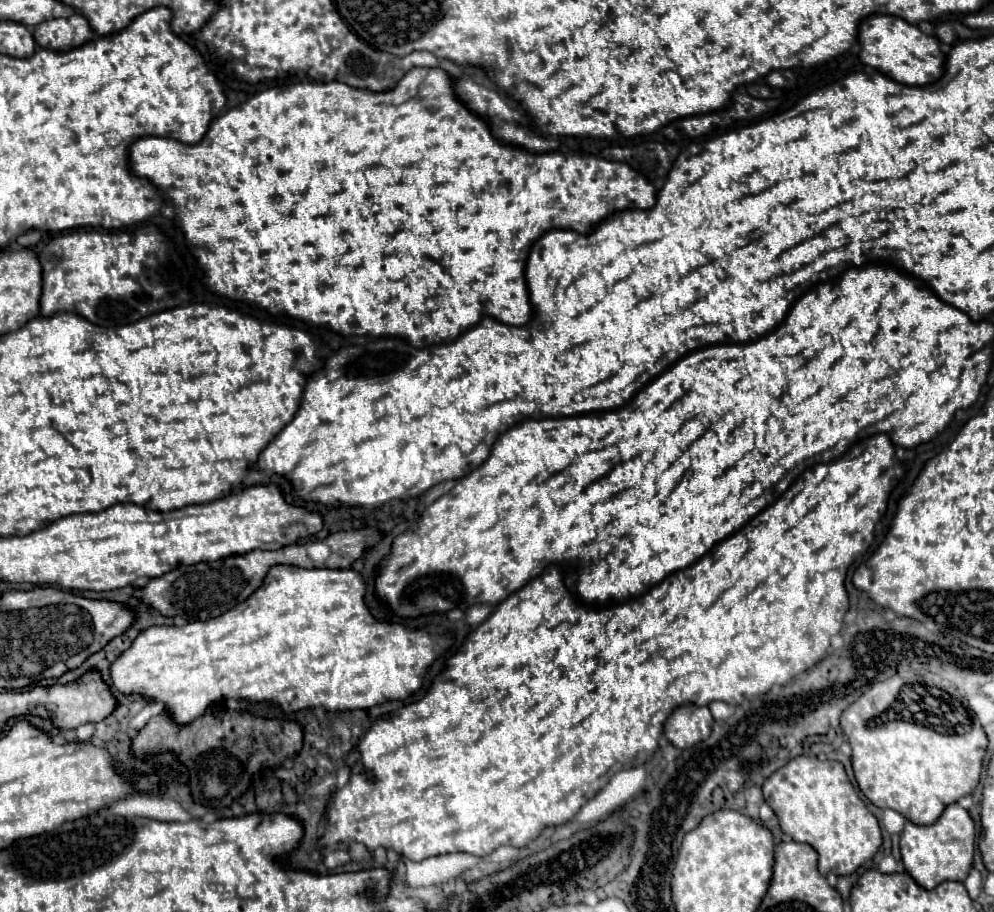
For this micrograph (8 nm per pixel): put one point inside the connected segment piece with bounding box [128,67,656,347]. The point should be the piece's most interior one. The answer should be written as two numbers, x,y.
398,213

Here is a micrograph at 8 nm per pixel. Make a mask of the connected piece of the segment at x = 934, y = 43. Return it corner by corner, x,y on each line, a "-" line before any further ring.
892,15
866,17
860,25
860,43
862,43
862,53
860,53
862,63
878,69
880,73
888,75
890,79
902,85
920,87
934,83
934,79
942,77
946,55
942,53
938,39
924,35
916,25
910,25
900,17

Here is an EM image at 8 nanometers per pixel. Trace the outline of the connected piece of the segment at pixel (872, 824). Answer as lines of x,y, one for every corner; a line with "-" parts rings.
806,755
794,757
774,771
762,789
782,831
794,841
808,843
818,851
818,869
822,875
850,875
866,859
874,857
882,845
878,819
858,797
840,761
820,761

